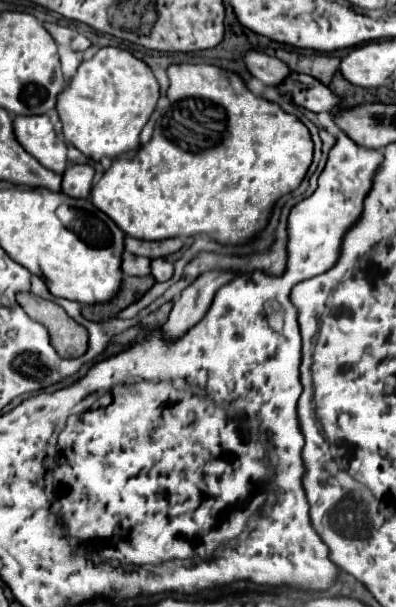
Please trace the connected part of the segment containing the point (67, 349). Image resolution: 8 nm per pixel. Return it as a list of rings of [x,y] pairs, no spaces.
[[[18,292],[16,298],[18,298],[18,304],[32,320],[48,328],[50,340],[54,342],[54,348],[62,358],[74,358],[86,352],[88,348],[86,328],[74,322],[64,312],[62,306],[58,306],[56,302],[44,300],[32,292]]]

